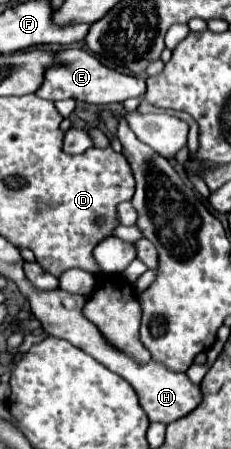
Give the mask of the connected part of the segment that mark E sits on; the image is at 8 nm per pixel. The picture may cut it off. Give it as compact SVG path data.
M69 48L65 52L59 52L57 62L61 66L49 68L41 88L35 92L43 100L57 102L57 100L73 98L73 100L83 100L83 102L97 104L97 106L107 106L107 104L125 102L127 98L139 98L141 94L145 94L145 80L143 78L127 76L117 70L111 70L111 68L103 66L93 54L83 52L79 48Z

